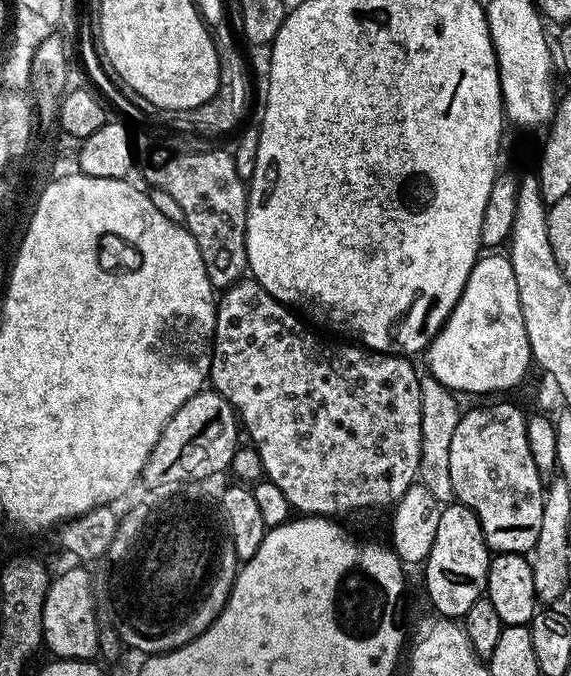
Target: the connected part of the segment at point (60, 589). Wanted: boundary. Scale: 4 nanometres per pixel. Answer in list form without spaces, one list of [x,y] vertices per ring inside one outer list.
[[[87,567],[68,568],[61,576],[57,575],[48,588],[46,602],[42,610],[42,630],[44,631],[43,647],[49,648],[53,657],[62,660],[92,660],[97,655],[98,626],[95,624],[95,598],[92,594],[93,577]]]

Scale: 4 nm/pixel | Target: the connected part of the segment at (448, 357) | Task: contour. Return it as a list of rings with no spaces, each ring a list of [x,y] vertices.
[[[484,254],[477,259],[454,310],[428,345],[427,356],[430,375],[456,394],[504,392],[523,382],[534,361],[522,322],[518,282],[514,282],[507,255]]]

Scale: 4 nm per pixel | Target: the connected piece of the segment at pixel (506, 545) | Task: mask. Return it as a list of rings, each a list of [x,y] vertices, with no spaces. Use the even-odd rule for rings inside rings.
[[[492,404],[489,408],[472,408],[469,412],[467,409],[450,442],[452,495],[476,515],[484,531],[484,540],[493,553],[531,553],[541,533],[546,484],[530,454],[528,422],[529,417],[523,416],[512,404]]]

